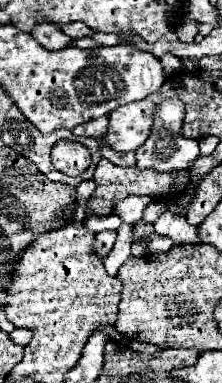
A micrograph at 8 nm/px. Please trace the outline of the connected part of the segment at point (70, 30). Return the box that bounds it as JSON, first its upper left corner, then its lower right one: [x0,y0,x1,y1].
[61,22,91,38]

